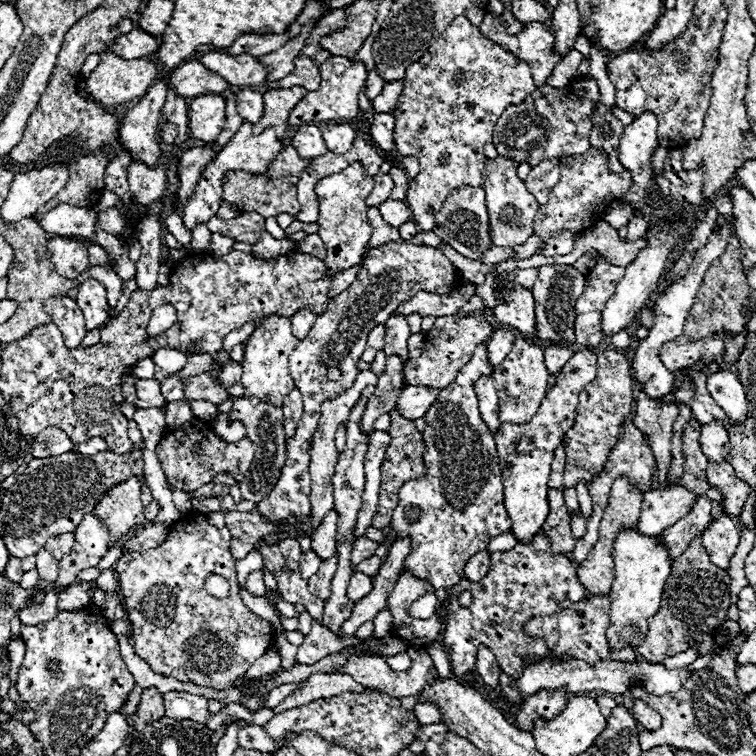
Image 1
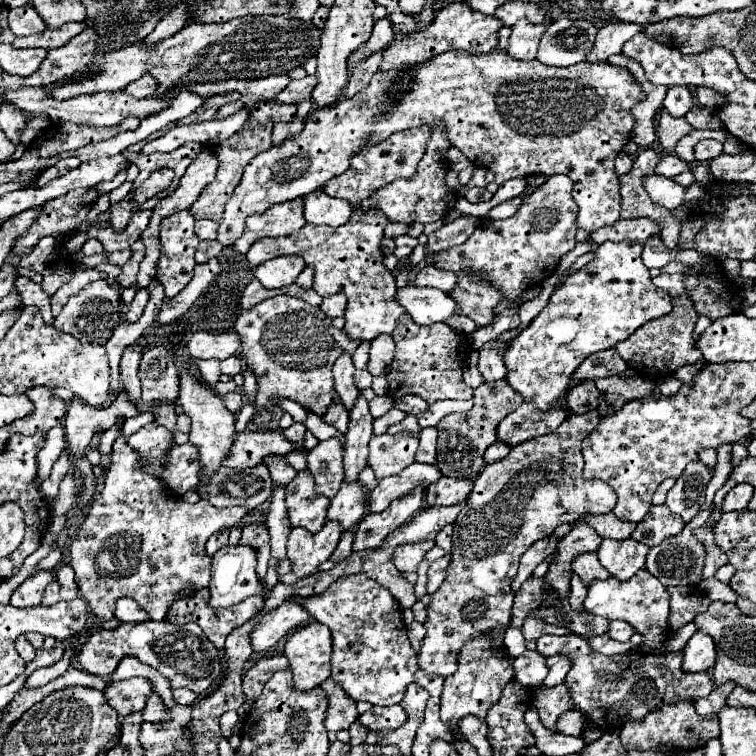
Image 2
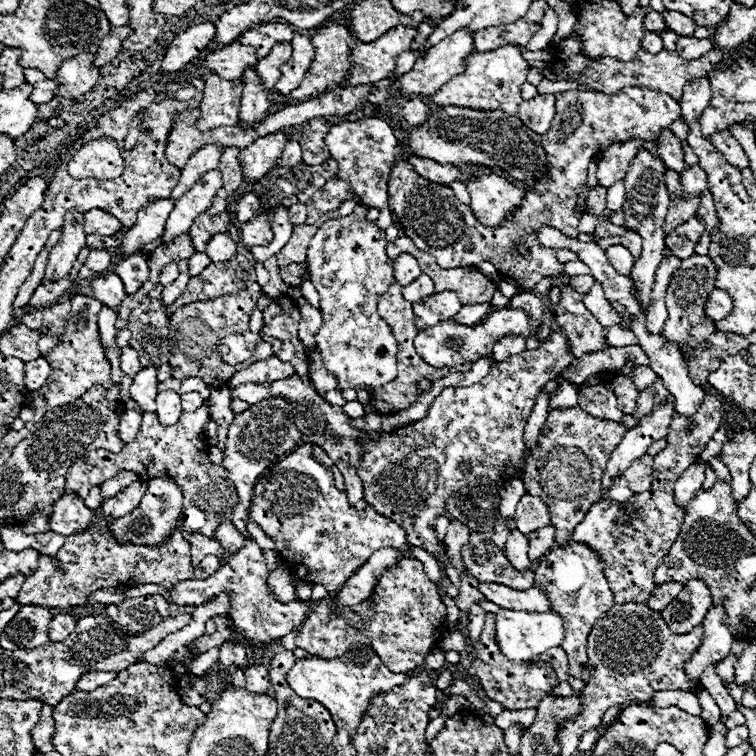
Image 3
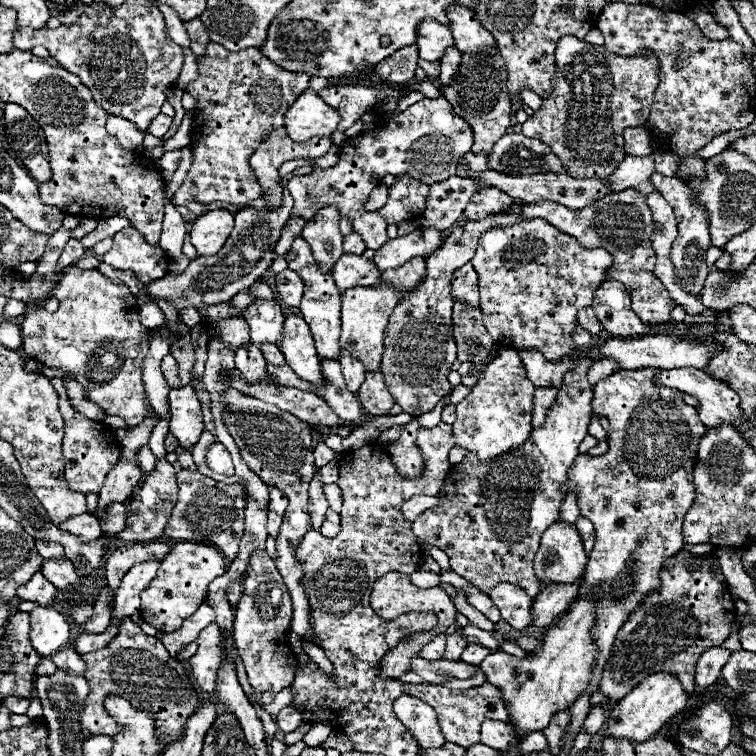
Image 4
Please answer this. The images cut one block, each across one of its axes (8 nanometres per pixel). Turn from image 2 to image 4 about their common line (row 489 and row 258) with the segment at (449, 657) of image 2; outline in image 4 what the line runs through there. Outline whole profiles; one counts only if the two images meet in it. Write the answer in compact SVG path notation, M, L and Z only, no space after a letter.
M534 218L514 228L486 232L472 264L478 272L484 326L492 338L500 346L538 350L546 360L562 360L576 348L572 334L578 326L578 312L592 304L602 276L610 268L610 253L604 248L580 248L572 236Z

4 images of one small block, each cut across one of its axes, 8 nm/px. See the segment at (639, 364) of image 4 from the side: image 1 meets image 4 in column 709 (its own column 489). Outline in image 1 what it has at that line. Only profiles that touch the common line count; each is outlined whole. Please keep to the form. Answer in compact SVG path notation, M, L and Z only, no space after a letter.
M494 330L494 334L488 340L488 346L486 346L492 368L496 368L506 358L512 344L514 344L514 336L510 330Z

